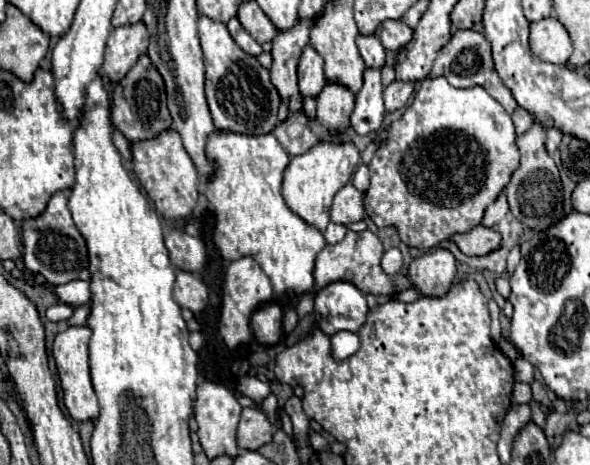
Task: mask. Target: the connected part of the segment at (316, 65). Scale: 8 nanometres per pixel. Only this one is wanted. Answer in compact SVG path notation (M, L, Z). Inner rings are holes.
M308 45L302 51L300 63L298 63L298 87L304 97L316 97L326 85L324 77L324 61L320 53Z

